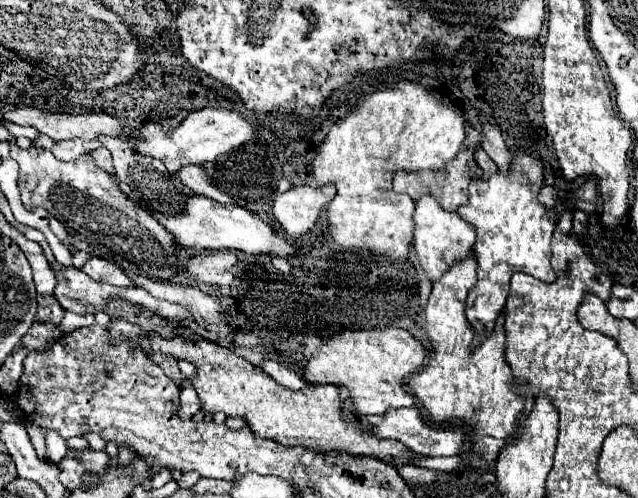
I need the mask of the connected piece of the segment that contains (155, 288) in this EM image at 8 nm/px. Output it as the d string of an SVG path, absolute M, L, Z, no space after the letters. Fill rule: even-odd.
M124 269L124 271L126 271L126 275L132 279L132 283L136 287L146 289L150 295L154 295L158 299L166 299L170 303L182 305L194 317L194 321L200 327L204 327L210 333L219 335L219 345L227 346L232 342L236 329L224 323L224 319L220 317L220 305L212 295L200 291L198 287L156 283L156 281L150 281L148 277L144 277L140 273L128 271L128 269Z

